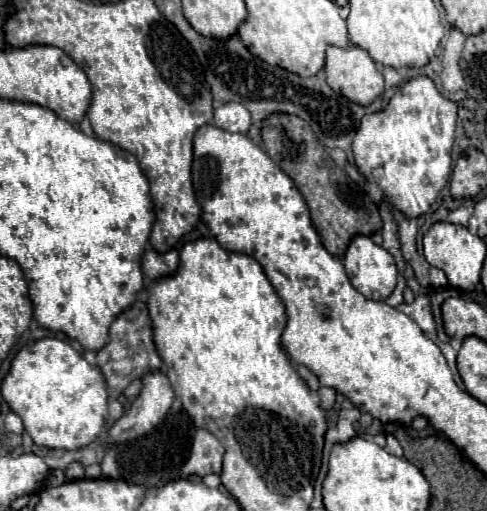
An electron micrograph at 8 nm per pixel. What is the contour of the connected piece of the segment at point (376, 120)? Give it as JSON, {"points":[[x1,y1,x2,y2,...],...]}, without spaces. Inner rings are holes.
{"points":[[411,78,395,92,385,110,367,114,353,140,357,168,375,182,407,216,419,216,429,210,437,194,447,184,451,170,451,148,455,138,457,104,445,100,433,80]]}

